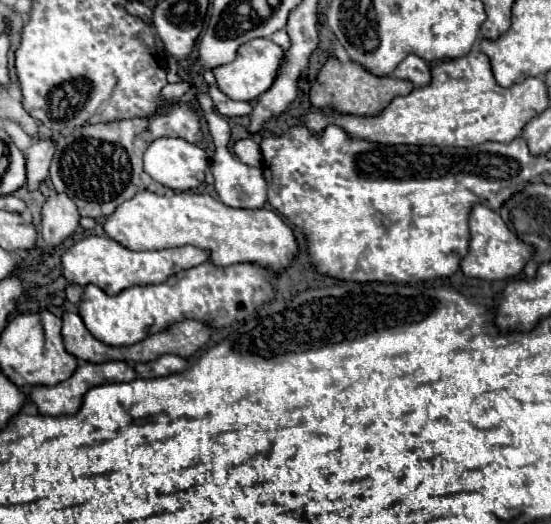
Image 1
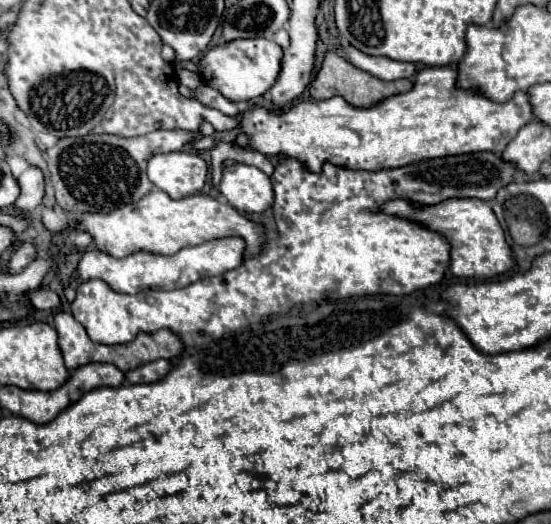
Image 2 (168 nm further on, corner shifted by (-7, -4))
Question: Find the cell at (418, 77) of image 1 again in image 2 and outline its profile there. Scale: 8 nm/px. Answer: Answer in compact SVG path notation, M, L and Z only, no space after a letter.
M348 47L346 53L348 53L348 61L352 61L352 65L356 65L358 69L368 71L374 77L384 79L384 81L414 79L414 75L416 75L414 63L400 63L400 61L394 61L388 57L372 57L354 47Z

